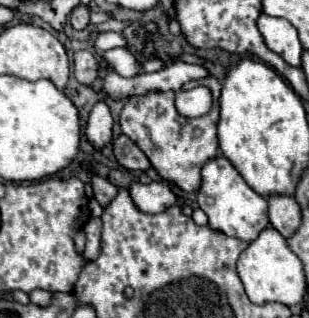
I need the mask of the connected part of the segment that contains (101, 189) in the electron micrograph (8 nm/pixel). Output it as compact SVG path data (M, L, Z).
M93 175L91 187L93 187L93 197L97 199L97 203L99 203L101 207L107 207L107 205L111 203L111 199L113 199L113 197L117 195L117 191L119 191L109 179L99 177L99 175Z

